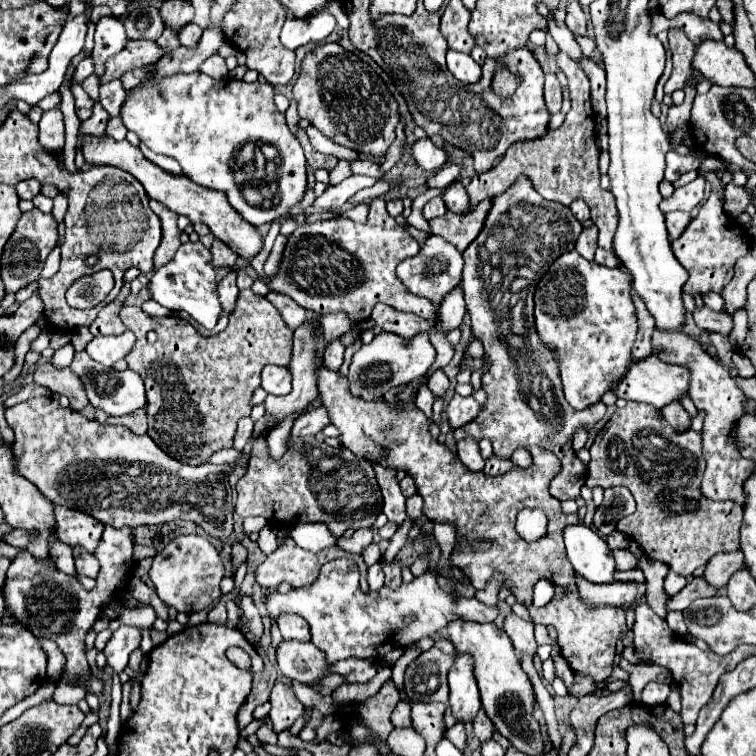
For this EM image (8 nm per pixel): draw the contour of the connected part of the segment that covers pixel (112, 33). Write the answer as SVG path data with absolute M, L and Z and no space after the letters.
M101 16L95 30L95 48L93 48L93 60L95 60L95 74L102 76L105 72L105 60L111 56L111 52L121 52L123 44L127 42L123 22L115 16Z

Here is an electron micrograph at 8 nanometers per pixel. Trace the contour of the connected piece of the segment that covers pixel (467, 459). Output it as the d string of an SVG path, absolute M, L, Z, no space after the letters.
M467 436L465 440L459 440L457 442L457 456L459 460L473 472L477 470L483 470L483 458L481 458L481 452L479 452L479 442L475 442L475 438Z

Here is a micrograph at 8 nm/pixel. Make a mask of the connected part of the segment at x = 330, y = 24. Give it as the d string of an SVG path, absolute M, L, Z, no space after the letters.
M319 12L317 16L313 18L307 18L307 20L295 20L295 18L289 18L283 26L283 32L281 32L281 42L285 48L299 48L303 44L309 44L309 42L321 42L325 40L333 30L335 30L337 22L331 14L327 12Z

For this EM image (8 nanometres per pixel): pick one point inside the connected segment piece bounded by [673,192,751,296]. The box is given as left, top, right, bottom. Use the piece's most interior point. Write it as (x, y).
(713, 242)

